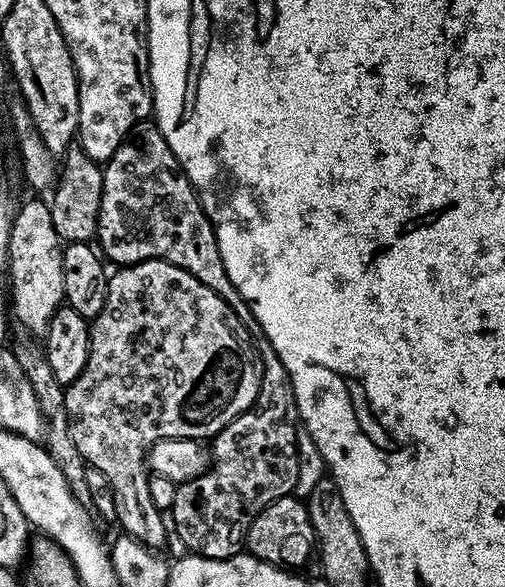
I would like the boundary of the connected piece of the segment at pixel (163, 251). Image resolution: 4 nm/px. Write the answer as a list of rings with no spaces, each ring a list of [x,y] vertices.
[[[152,120],[138,121],[123,139],[123,143],[119,143],[115,155],[111,155],[111,159],[104,162],[103,199],[99,203],[95,241],[100,252],[110,262],[114,261],[114,266],[134,265],[140,261],[166,261],[195,275],[199,283],[211,287],[211,291],[215,291],[215,295],[219,295],[219,299],[223,299],[223,303],[227,303],[227,307],[231,307],[231,311],[239,315],[259,354],[261,386],[252,407],[246,413],[238,415],[231,423],[227,423],[227,427],[223,427],[217,432],[217,436],[212,438],[213,465],[211,461],[206,472],[178,484],[172,508],[175,521],[173,533],[190,554],[211,559],[234,557],[236,553],[242,552],[245,537],[249,534],[251,523],[259,515],[259,511],[263,511],[275,499],[290,496],[297,488],[297,400],[287,367],[283,367],[275,347],[271,347],[271,339],[263,335],[259,319],[255,319],[249,305],[239,295],[235,283],[231,283],[227,267],[223,267],[223,255],[219,255],[217,236],[209,222],[209,216],[203,211],[197,190],[187,179],[171,147],[167,147],[167,139],[163,139],[159,127]]]

